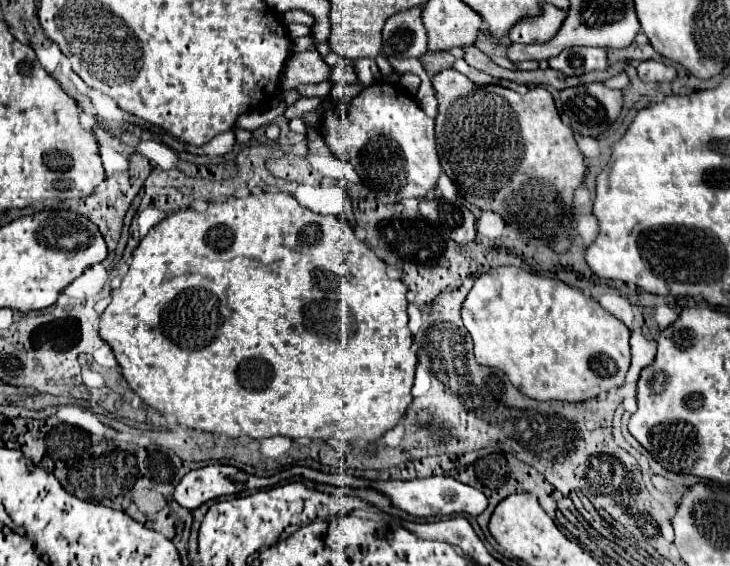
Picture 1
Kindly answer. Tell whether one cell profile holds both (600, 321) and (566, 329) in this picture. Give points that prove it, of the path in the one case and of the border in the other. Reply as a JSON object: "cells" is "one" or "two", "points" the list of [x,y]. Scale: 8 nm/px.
{"cells":"one","points":[[583,318]]}

